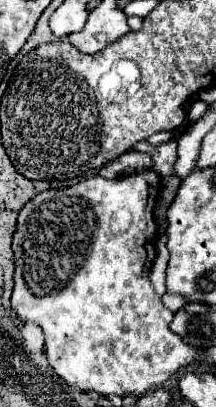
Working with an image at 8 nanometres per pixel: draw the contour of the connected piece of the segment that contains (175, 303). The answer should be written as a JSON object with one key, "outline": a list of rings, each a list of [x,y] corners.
{"outline":[[[163,293],[163,305],[167,307],[167,309],[171,309],[173,313],[175,311],[179,311],[187,301],[185,301],[185,297],[181,297],[181,295],[173,295],[173,293]]]}

